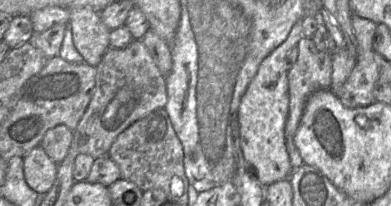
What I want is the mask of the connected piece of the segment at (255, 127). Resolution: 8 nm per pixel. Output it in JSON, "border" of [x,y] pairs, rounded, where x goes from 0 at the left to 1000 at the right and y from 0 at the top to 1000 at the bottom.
{"border":[[[765,92],[729,199],[673,286],[616,476],[609,534],[614,704],[624,772],[645,806],[655,864],[678,908],[739,864],[749,835],[726,655],[739,539],[731,272],[772,180],[772,92]]]}

